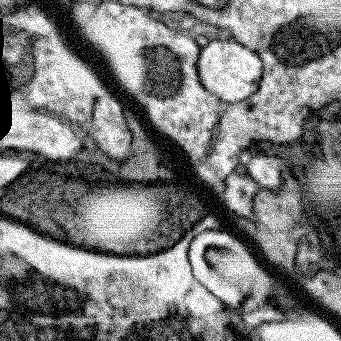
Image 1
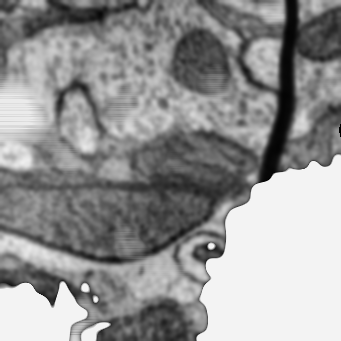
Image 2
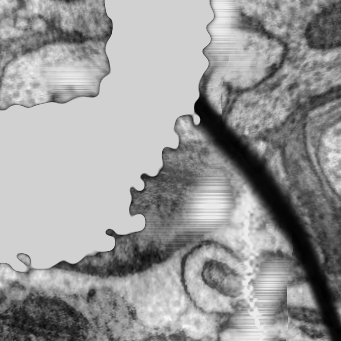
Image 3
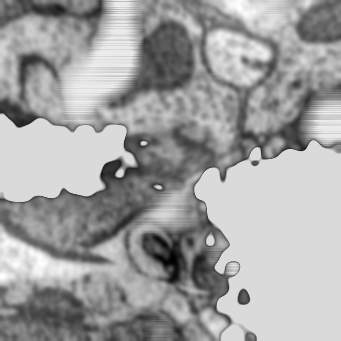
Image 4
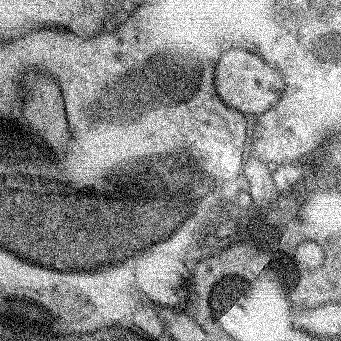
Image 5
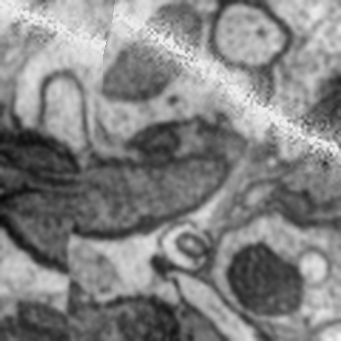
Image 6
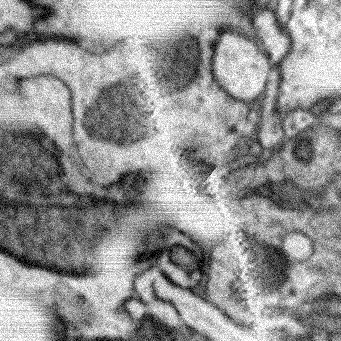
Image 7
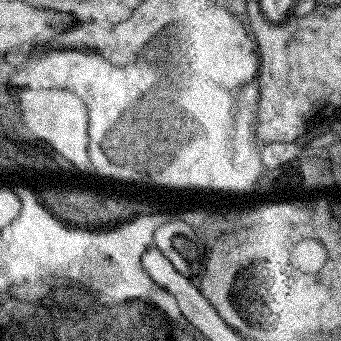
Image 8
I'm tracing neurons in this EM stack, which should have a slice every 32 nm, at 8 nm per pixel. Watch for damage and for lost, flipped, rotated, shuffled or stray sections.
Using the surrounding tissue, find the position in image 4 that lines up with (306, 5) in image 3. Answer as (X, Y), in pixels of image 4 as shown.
(292, 2)

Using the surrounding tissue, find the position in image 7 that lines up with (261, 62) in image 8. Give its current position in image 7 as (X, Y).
(288, 43)

